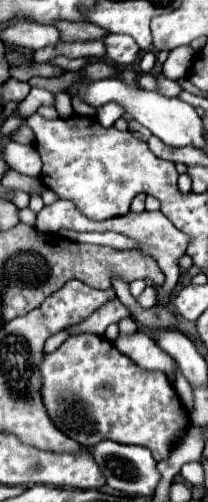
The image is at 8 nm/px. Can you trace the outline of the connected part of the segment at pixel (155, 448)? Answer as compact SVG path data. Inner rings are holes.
M89 333L69 337L57 351L45 355L41 373L43 403L55 427L85 447L113 439L147 447L155 461L163 461L171 455L175 437L191 425L167 375L137 367L105 337Z

